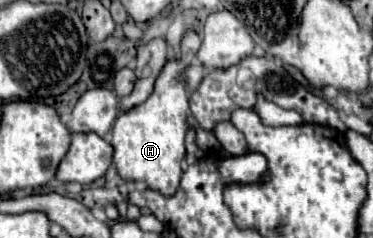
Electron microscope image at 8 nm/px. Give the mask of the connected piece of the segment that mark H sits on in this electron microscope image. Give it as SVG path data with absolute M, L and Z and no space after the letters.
M189 30L181 40L183 56L179 60L169 60L165 64L149 100L145 100L145 104L129 112L119 114L111 132L111 144L115 148L113 164L119 176L123 180L145 182L151 190L157 190L163 196L175 194L183 174L181 162L185 158L185 134L187 134L185 118L189 112L189 98L183 84L179 84L177 78L183 76L185 68L195 60L199 46L201 46L199 34Z

